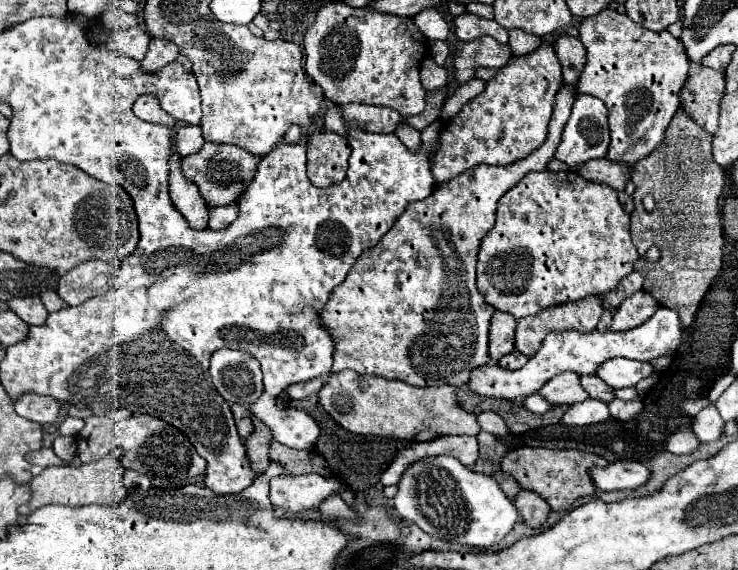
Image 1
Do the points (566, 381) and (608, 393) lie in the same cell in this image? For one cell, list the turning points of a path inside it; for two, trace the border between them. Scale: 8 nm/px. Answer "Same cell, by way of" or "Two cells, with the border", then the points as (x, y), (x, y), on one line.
Two cells, with the border (581, 375), (582, 386), (584, 387), (584, 390), (586, 390), (586, 392), (589, 394), (589, 397)

